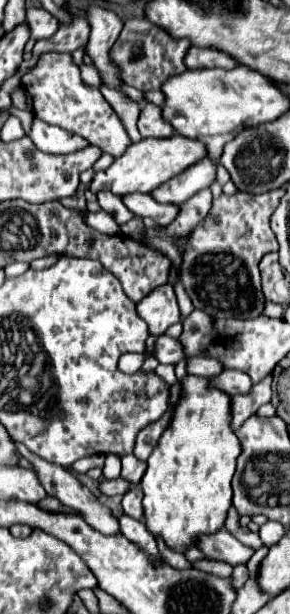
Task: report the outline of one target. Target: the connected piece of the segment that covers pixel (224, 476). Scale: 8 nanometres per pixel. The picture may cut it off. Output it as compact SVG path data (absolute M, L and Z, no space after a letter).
M187 375L181 383L185 399L179 401L169 429L161 435L159 445L147 459L149 467L141 479L141 489L145 493L143 509L147 531L155 539L163 539L165 545L177 553L185 553L187 547L197 545L199 535L213 535L223 529L227 511L231 507L231 477L235 473L235 461L241 453L239 439L229 427L229 395L219 393L217 389L209 389L209 381L205 377Z

